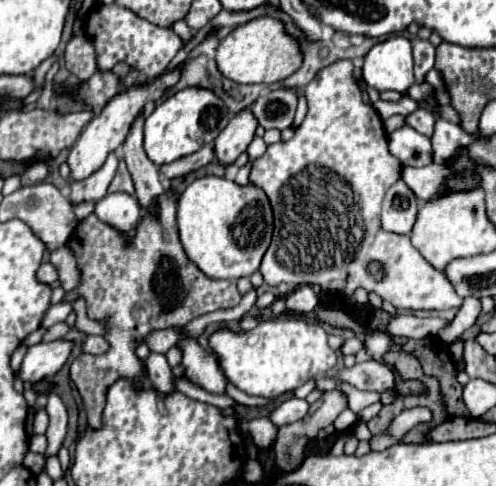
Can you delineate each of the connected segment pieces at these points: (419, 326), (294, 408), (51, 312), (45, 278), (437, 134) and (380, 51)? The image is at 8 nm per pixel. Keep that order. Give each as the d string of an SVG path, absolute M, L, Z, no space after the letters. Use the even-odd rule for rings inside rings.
M394 315L388 321L388 333L392 337L428 337L438 333L440 327L444 327L448 321L444 319L418 319L414 315Z
M292 397L274 409L269 417L275 425L281 427L304 418L309 407L305 399Z
M60 301L56 305L52 305L48 311L46 311L46 317L42 321L42 327L52 327L54 323L60 323L68 317L68 313L72 311L72 305L68 301Z
M42 263L42 267L38 269L38 279L42 283L54 283L58 281L58 269L52 263Z
M438 119L432 135L432 147L434 147L434 161L436 163L446 163L450 155L458 147L466 147L474 143L478 137L474 133L464 131L460 125L454 125L446 119Z
M396 35L376 43L364 57L362 77L376 91L408 91L414 85L412 45L406 37Z

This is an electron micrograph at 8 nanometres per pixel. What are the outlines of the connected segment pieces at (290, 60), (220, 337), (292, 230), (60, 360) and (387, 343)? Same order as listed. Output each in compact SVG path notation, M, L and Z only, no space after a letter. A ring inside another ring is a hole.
M264 15L236 27L228 37L224 37L218 45L216 63L224 77L236 83L274 83L290 77L300 69L302 49L300 41L286 33L286 27L280 19Z
M276 317L260 321L258 327L246 333L234 333L222 327L210 335L208 343L232 385L248 395L274 399L336 365L336 353L328 347L326 337L326 331L318 323L306 323L296 317Z
M348 59L322 69L306 85L308 113L296 129L296 135L290 141L268 145L268 151L252 163L250 181L268 195L274 213L272 243L260 265L264 283L270 287L278 287L282 281L288 285L320 285L322 291L338 291L348 299L362 287L368 293L376 293L384 301L390 301L396 309L442 311L460 307L464 299L452 291L452 283L444 279L444 273L436 271L420 251L412 247L410 237L388 233L380 227L382 199L388 187L400 179L402 165L388 151L388 137L380 115L374 107L362 103L362 91L352 79L352 69L354 65ZM372 263L382 265L384 277L380 281L370 271Z
M56 339L50 343L38 343L34 347L28 347L28 353L20 369L22 381L36 383L42 377L46 379L56 375L62 369L62 365L68 361L72 349L74 349L74 341L66 341L66 339Z
M374 331L374 333L366 335L364 345L366 345L366 351L368 351L368 355L372 359L382 361L382 355L392 349L392 337L388 333L384 333L384 331Z

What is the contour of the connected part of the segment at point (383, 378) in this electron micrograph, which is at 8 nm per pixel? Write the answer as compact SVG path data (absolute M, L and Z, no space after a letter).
M378 361L356 363L352 369L342 369L336 375L336 381L346 381L356 389L362 391L376 391L382 393L386 389L394 389L394 373L388 365Z

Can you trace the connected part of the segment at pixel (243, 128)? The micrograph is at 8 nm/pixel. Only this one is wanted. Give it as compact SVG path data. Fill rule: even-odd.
M240 111L214 139L214 155L220 165L230 165L250 145L258 123L250 111Z

